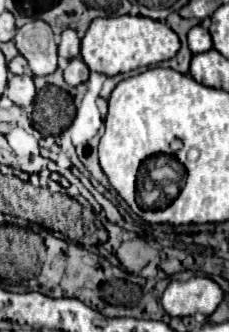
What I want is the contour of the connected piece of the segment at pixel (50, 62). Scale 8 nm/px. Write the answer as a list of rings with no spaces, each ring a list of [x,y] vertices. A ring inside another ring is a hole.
[[[33,20],[17,30],[17,50],[27,58],[33,76],[47,76],[57,70],[57,44],[49,24]]]

